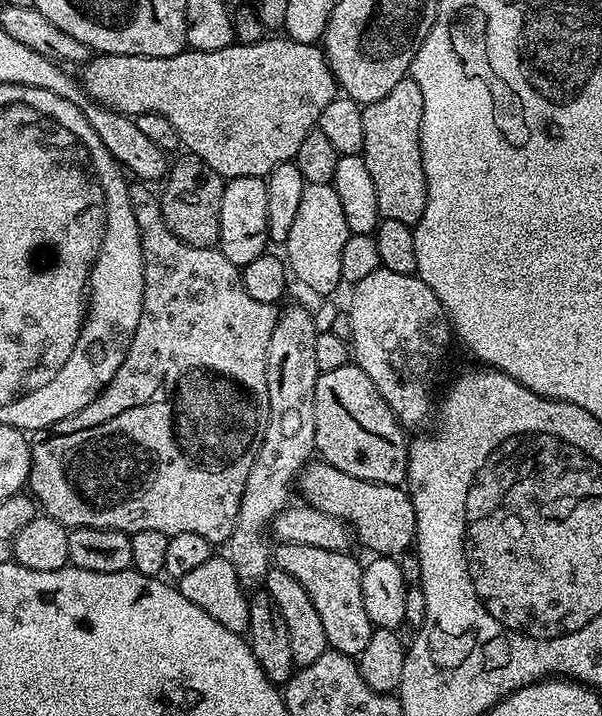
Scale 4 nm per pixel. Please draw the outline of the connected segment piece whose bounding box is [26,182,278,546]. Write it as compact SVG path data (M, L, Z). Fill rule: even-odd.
M144 182L129 183L128 193L130 194L130 206L134 209L134 218L138 222L138 238L142 238L142 266L144 267L144 297L142 298L142 314L138 318L138 330L134 330L134 338L130 342L130 346L126 350L126 358L122 358L122 366L118 366L118 370L114 374L114 378L110 378L110 382L97 394L94 402L90 402L90 406L86 406L82 410L78 410L78 414L70 414L70 418L62 418L62 422L58 422L54 426L45 428L31 441L30 458L30 474L26 485L27 491L30 493L33 500L36 501L39 511L43 515L48 516L51 520L57 520L58 523L64 525L65 528L71 530L73 528L109 528L110 530L118 530L133 534L142 530L158 530L162 534L170 537L174 534L199 534L201 538L206 538L206 542L210 542L213 546L227 545L231 535L234 534L236 519L239 514L239 504L242 502L243 490L246 488L246 478L249 477L250 468L254 465L254 460L258 457L259 448L262 446L266 428L268 426L268 415L270 414L270 394L267 390L267 356L268 347L271 344L271 336L274 334L278 308L275 304L267 304L266 302L258 302L254 298L250 298L250 294L246 294L246 286L240 277L241 269L234 263L230 262L230 258L226 258L226 254L222 254L219 247L215 248L195 248L186 242L182 242L177 236L172 233L170 226L166 226L166 222L162 218L162 210L157 193L151 192L149 185Z

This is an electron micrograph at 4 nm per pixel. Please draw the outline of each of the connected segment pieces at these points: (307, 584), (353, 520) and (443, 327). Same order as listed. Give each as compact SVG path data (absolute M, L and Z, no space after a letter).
M277 543L274 548L274 564L290 574L290 578L302 582L302 590L310 594L310 602L314 602L314 610L318 610L318 618L322 618L329 649L359 658L374 631L366 614L366 605L362 602L364 569L361 561L356 561L348 552L322 550L322 546Z
M312 462L300 472L298 488L303 503L344 521L372 554L397 557L413 545L416 536L416 515L407 491L395 484L366 482L323 462Z
M379 268L374 270L374 274L370 274L367 278L362 278L362 282L358 282L351 289L352 305L347 305L346 311L350 316L350 325L353 336L350 341L350 352L354 357L354 363L362 370L366 370L366 374L370 374L370 382L374 382L374 386L378 386L378 394L390 406L390 410L395 414L396 419L400 421L405 429L411 430L415 424L420 424L428 416L428 411L433 411L434 400L432 404L432 371L440 364L440 359L444 356L444 351L448 348L448 343L454 340L454 332L450 327L450 321L445 313L442 302L438 302L438 298L434 294L434 290L430 290L430 286L426 286L426 282L422 282L419 276L415 274L394 274L394 270L386 270Z

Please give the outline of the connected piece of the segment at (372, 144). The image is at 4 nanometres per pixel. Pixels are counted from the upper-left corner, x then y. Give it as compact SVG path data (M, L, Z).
M406 78L398 82L378 102L363 105L362 127L366 130L366 142L362 153L366 162L366 170L370 170L370 178L374 178L374 190L378 194L378 210L385 220L406 222L415 226L422 218L422 210L426 210L426 170L422 166L422 146L420 131L422 130L422 90L418 90L418 82Z

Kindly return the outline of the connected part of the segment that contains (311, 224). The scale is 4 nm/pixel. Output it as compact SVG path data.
M305 184L286 245L286 264L291 275L295 279L297 276L312 292L332 292L341 287L342 246L346 246L349 235L342 202L338 202L338 194L332 185Z

